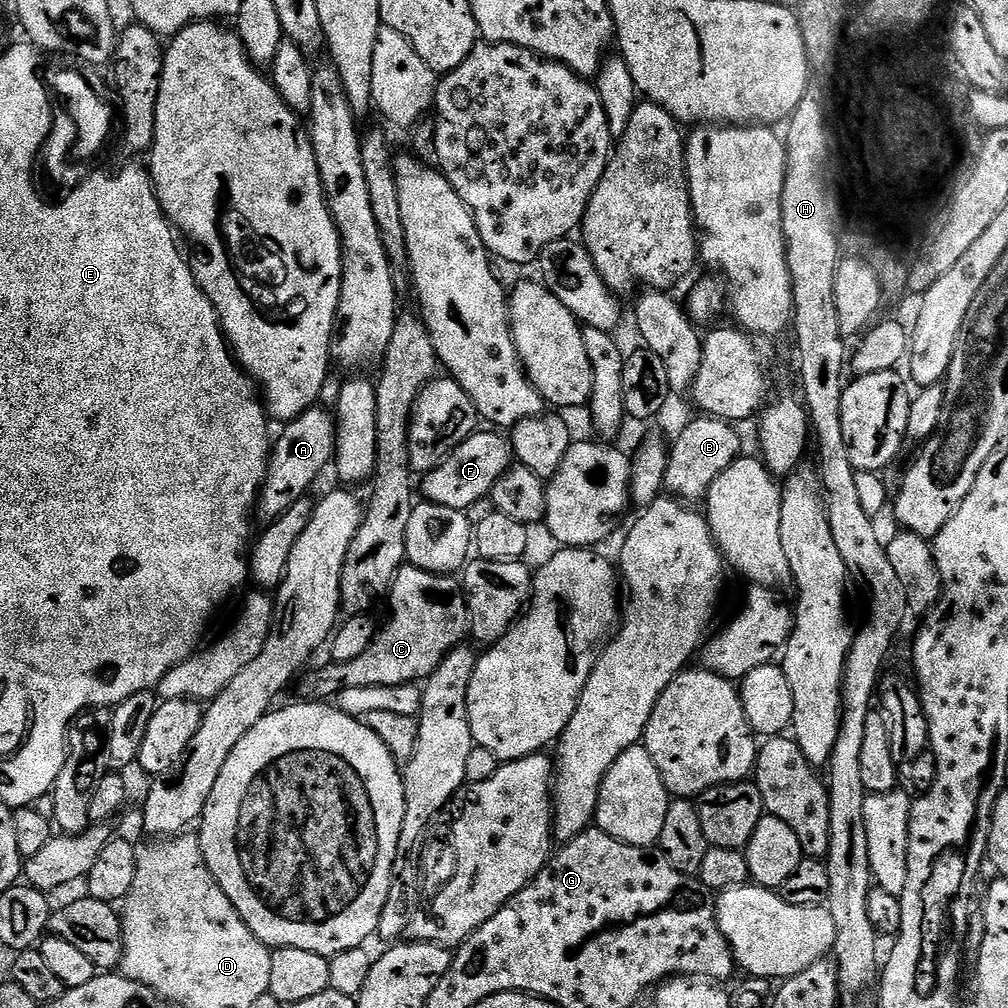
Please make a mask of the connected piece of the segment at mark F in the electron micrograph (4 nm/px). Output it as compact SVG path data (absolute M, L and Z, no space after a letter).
M477 430L473 436L466 438L466 442L459 444L433 472L423 477L423 499L427 503L467 510L484 497L491 497L492 487L500 481L504 471L512 467L514 457L511 443L505 437L503 440L499 431L488 431L492 432Z

